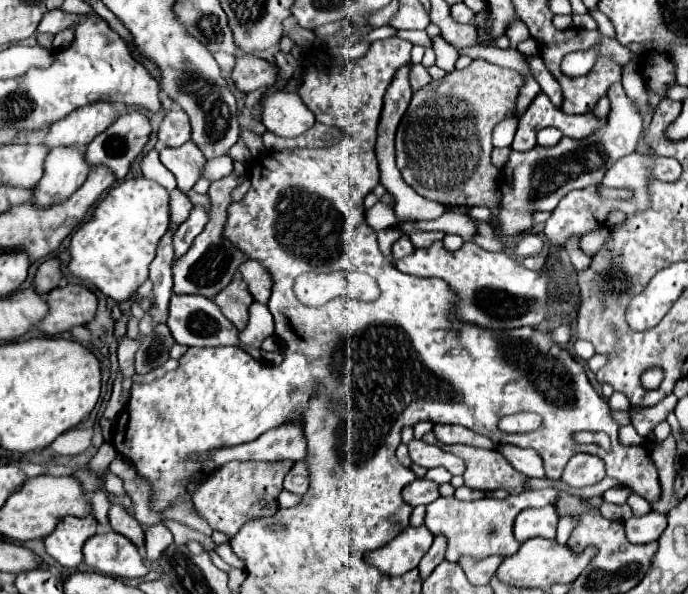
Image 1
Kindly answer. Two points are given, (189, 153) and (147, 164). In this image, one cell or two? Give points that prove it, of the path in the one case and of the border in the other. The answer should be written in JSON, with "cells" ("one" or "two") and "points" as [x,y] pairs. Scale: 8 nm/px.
{"cells":"two","points":[[159,149],[160,161],[174,174],[176,187]]}

